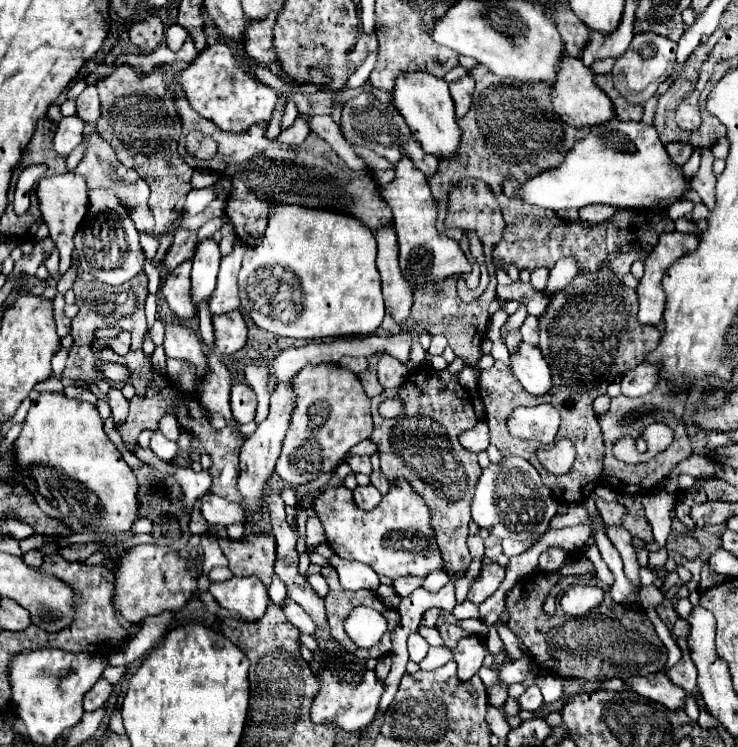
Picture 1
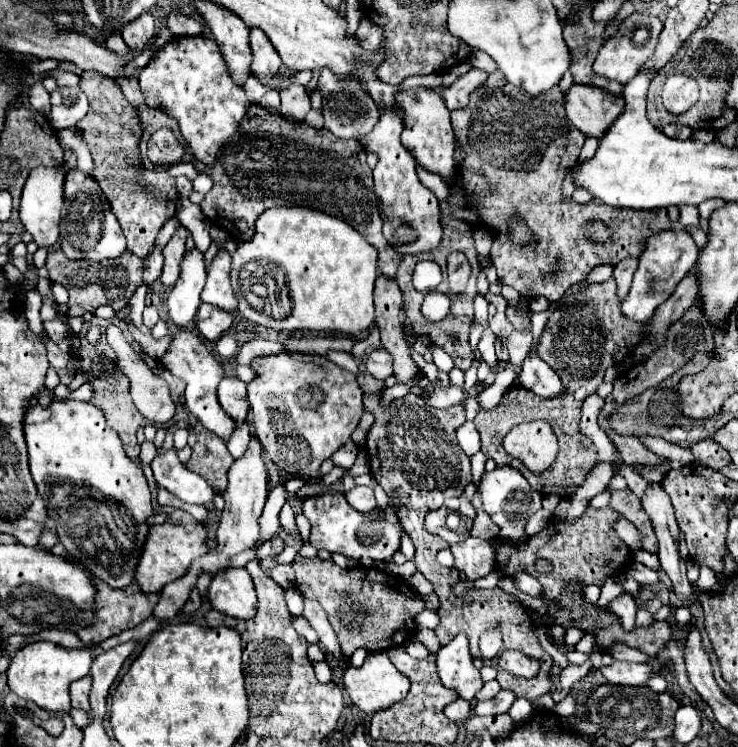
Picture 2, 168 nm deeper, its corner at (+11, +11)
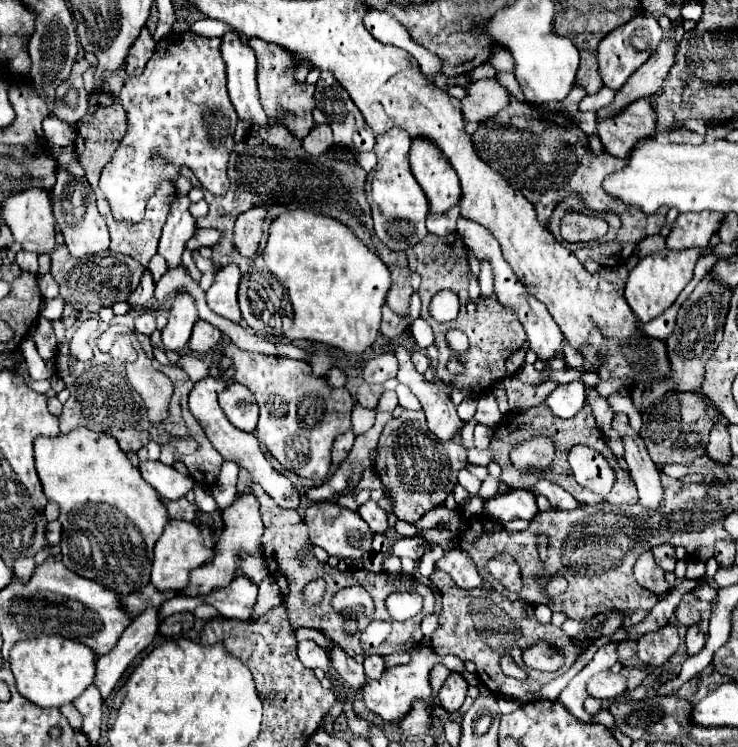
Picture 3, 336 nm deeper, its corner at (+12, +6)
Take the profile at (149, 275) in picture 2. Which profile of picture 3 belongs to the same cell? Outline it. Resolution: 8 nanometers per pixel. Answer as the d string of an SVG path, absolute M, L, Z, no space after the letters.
M146 270L142 280L140 280L140 284L138 284L138 288L128 298L128 302L132 306L144 306L144 304L152 302L152 298L154 298L154 278L152 278L150 270Z

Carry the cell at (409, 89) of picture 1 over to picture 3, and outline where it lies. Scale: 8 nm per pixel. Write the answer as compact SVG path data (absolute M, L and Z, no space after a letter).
M412 138L410 168L428 196L430 210L442 214L460 202L460 182L452 164L428 138Z

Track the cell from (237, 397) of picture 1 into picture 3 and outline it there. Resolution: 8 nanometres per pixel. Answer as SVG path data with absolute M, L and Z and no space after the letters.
M238 382L228 384L218 394L218 402L220 402L220 408L224 410L226 418L238 430L254 432L256 422L258 422L258 406L256 406L254 394L246 386L242 386Z

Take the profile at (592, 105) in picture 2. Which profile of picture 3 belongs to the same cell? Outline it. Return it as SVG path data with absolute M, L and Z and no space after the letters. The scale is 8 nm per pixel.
M636 100L610 118L596 122L604 150L616 158L628 158L630 150L644 138L654 138L656 114L648 100Z

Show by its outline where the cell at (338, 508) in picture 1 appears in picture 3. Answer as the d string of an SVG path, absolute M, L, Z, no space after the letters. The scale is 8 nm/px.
M324 500L324 502L314 502L304 510L304 524L310 530L310 540L324 548L328 556L346 560L346 558L362 558L366 552L370 552L374 532L368 530L368 524L352 510L338 506L336 502Z

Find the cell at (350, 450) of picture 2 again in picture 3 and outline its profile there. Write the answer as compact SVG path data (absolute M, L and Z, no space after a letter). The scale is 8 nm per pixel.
M346 432L346 434L336 438L334 448L332 448L332 462L334 462L334 466L340 466L348 458L348 454L352 450L352 444L354 444L352 432Z

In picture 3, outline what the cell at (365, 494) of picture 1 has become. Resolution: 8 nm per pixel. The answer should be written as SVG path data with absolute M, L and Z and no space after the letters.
M368 500L366 504L362 504L358 508L358 514L364 518L364 522L374 530L374 532L382 532L382 530L388 530L388 522L386 522L386 512L374 502L374 500Z

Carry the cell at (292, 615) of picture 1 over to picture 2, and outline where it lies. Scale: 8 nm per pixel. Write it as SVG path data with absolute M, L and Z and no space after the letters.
M295 617L295 619L293 619L293 627L295 627L295 631L297 631L307 643L319 643L317 633L307 625L307 621L305 621L303 617Z

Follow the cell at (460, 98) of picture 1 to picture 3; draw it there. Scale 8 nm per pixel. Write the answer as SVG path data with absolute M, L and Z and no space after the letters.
M494 78L470 82L466 90L468 90L468 98L460 102L466 122L478 122L496 114L508 104L510 98L510 92L502 88Z

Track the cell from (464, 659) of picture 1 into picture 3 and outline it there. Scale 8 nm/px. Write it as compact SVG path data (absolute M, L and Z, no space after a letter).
M450 672L448 680L440 688L440 702L446 712L456 712L464 704L468 694L468 682L460 672Z

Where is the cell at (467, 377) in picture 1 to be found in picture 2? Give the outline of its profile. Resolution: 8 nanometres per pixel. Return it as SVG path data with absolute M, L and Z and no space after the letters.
M429 341L429 349L431 349L431 355L433 355L433 363L439 369L443 369L443 371L451 371L453 369L453 359L441 347L437 347L433 341Z

